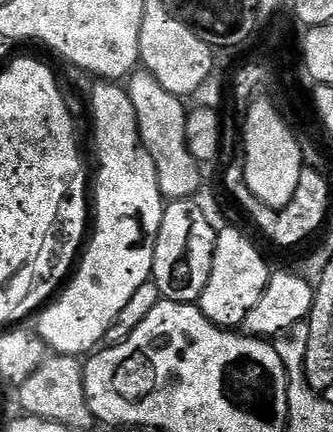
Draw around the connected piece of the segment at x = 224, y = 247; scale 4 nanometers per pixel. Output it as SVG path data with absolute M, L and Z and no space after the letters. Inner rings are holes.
M222 228L211 263L211 275L199 298L201 313L212 325L236 330L243 325L247 313L263 295L270 274L271 266L265 262L264 255L239 230Z

